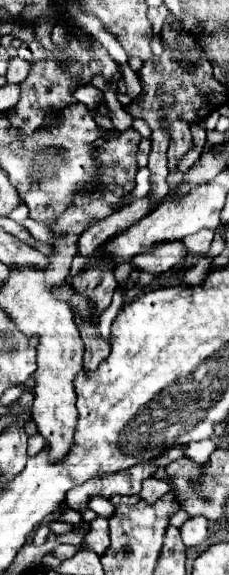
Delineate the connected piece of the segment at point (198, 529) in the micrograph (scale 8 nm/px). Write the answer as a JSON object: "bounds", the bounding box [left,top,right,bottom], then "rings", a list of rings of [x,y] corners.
{"bounds":[181,516,207,546],"rings":[[[201,516],[189,518],[183,526],[181,526],[181,540],[185,546],[199,546],[203,544],[207,538],[207,520]]]}

